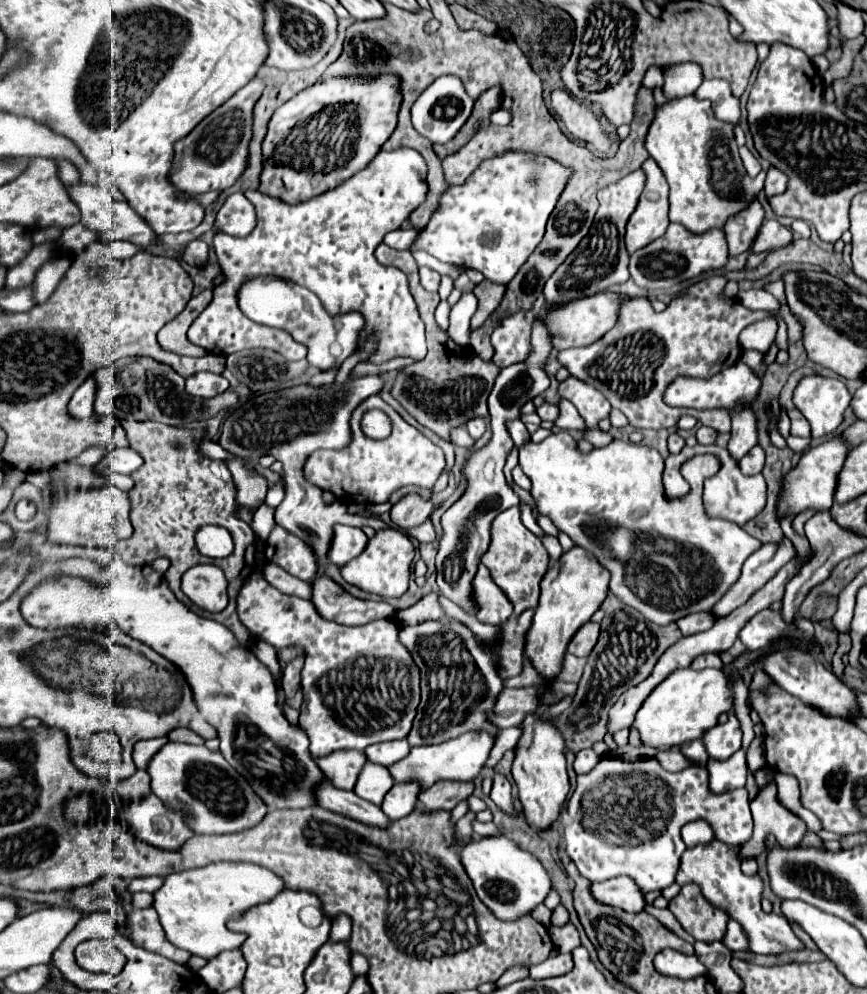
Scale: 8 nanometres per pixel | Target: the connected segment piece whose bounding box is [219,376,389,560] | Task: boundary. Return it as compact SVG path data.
M361 376L361 378L349 378L343 384L325 384L325 386L301 384L271 394L255 394L227 418L225 426L221 426L219 444L227 452L249 460L257 460L269 454L283 464L285 498L281 506L275 510L275 522L293 532L295 536L299 536L301 540L305 540L317 552L319 560L325 560L327 556L336 524L359 528L370 526L376 531L389 527L374 516L347 514L347 508L341 502L325 504L323 490L305 480L303 474L305 460L311 452L321 448L341 450L347 446L347 442L351 440L349 430L351 412L365 398L379 394L383 390L383 384L385 380L381 376Z

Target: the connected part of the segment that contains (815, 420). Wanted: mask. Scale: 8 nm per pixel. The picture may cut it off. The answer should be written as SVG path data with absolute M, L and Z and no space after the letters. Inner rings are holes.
M805 376L795 388L795 406L811 424L811 436L821 438L837 430L843 412L849 408L851 394L837 378Z

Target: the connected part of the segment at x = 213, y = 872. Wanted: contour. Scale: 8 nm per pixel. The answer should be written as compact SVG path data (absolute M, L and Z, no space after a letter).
M215 862L205 868L193 868L169 874L161 890L155 892L153 908L159 914L161 926L175 946L201 956L205 960L225 950L241 948L247 940L243 932L231 932L225 924L239 916L249 906L269 902L285 888L285 882L271 870L251 862Z

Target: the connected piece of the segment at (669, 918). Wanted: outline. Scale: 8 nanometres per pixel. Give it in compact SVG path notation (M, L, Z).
M647 906L645 910L647 910L651 916L655 916L661 924L665 924L669 930L673 930L677 936L681 936L683 940L687 940L687 942L691 942L691 944L695 942L695 940L693 940L693 936L689 936L689 934L681 928L681 924L677 922L677 918L675 918L667 908L665 908L665 910L657 910L657 908L653 908L653 906Z

